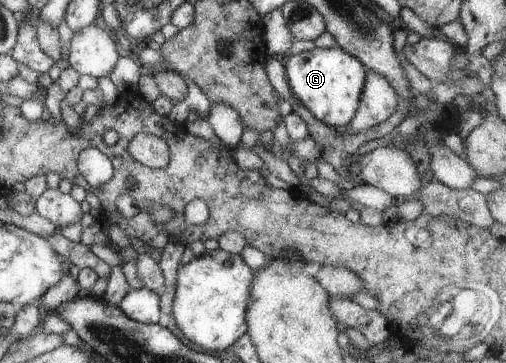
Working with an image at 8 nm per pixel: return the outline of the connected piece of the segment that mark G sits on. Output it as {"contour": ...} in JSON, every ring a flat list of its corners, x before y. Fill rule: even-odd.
{"contour":[[343,48,312,50,282,59,285,78,292,94,298,97,320,122,337,132,345,131,356,114,365,83,365,66]]}

